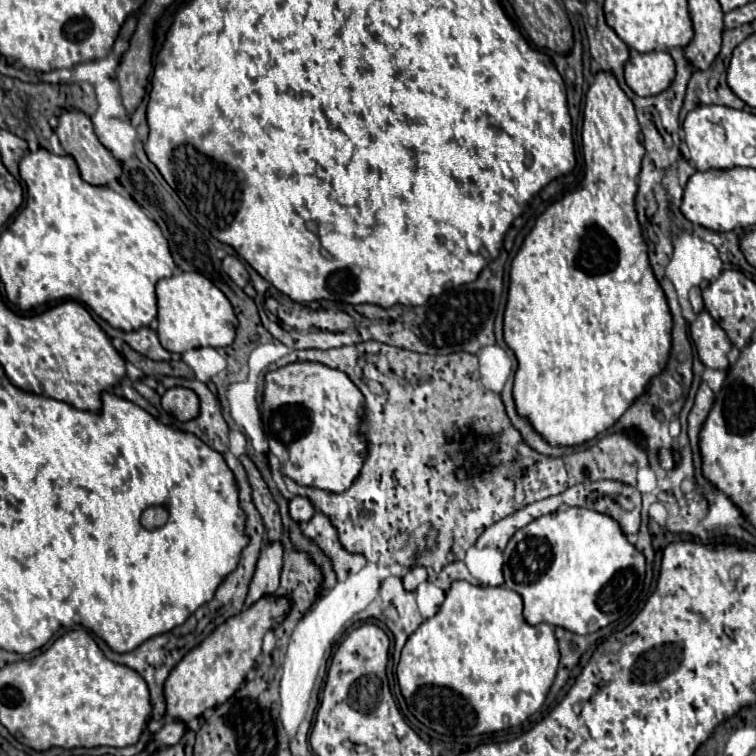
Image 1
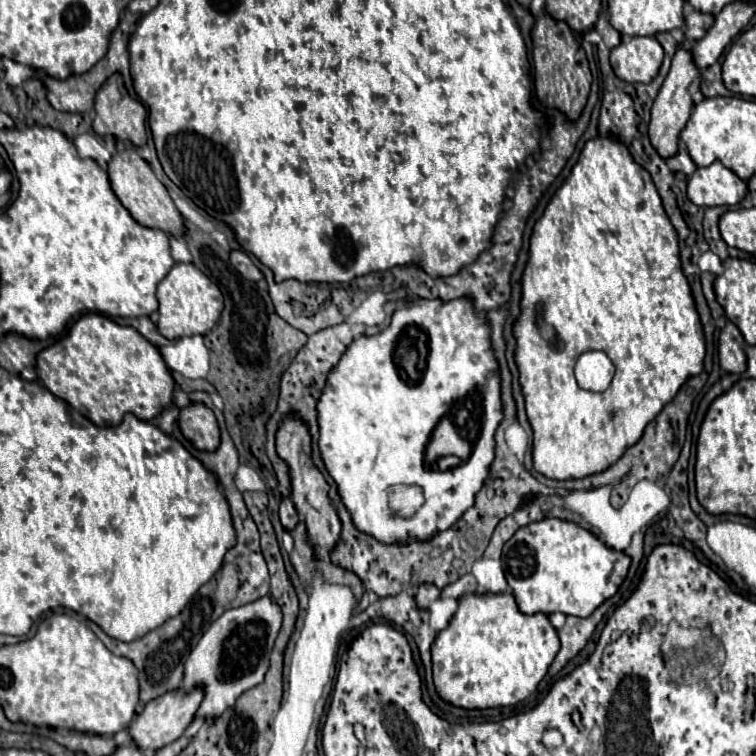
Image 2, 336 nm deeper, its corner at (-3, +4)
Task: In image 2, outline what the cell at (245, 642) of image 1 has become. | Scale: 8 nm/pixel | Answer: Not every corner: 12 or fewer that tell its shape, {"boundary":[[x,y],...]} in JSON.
{"boundary":[[201,690],[147,702],[127,728],[141,752],[171,744],[191,724]]}

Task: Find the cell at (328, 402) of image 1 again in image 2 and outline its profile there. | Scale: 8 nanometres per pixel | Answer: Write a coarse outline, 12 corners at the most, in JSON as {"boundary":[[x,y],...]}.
{"boundary":[[287,416],[277,454],[291,468],[291,496],[305,516],[313,558],[335,550],[341,522],[329,484],[311,462],[311,436]]}

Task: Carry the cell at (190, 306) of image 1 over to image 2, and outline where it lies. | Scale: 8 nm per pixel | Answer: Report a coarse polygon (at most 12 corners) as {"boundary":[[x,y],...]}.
{"boundary":[[193,264],[157,286],[167,340],[209,332],[221,290]]}

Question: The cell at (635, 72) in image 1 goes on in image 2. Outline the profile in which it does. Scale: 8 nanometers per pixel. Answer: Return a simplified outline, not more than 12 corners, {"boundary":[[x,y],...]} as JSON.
{"boundary":[[633,36],[611,50],[625,82],[651,82],[661,66],[657,38]]}

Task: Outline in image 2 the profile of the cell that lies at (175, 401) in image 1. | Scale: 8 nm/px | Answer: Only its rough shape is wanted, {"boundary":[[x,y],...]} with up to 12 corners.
{"boundary":[[203,404],[181,410],[179,428],[197,448],[219,448],[215,414]]}

